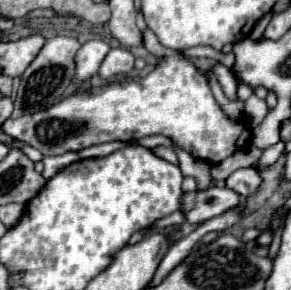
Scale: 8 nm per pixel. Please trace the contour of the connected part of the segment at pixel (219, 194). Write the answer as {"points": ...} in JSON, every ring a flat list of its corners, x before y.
{"points":[[211,186,205,192,187,192,183,194,181,210,187,214,187,222,201,224,213,216,219,216,241,202,241,194,229,188]]}

